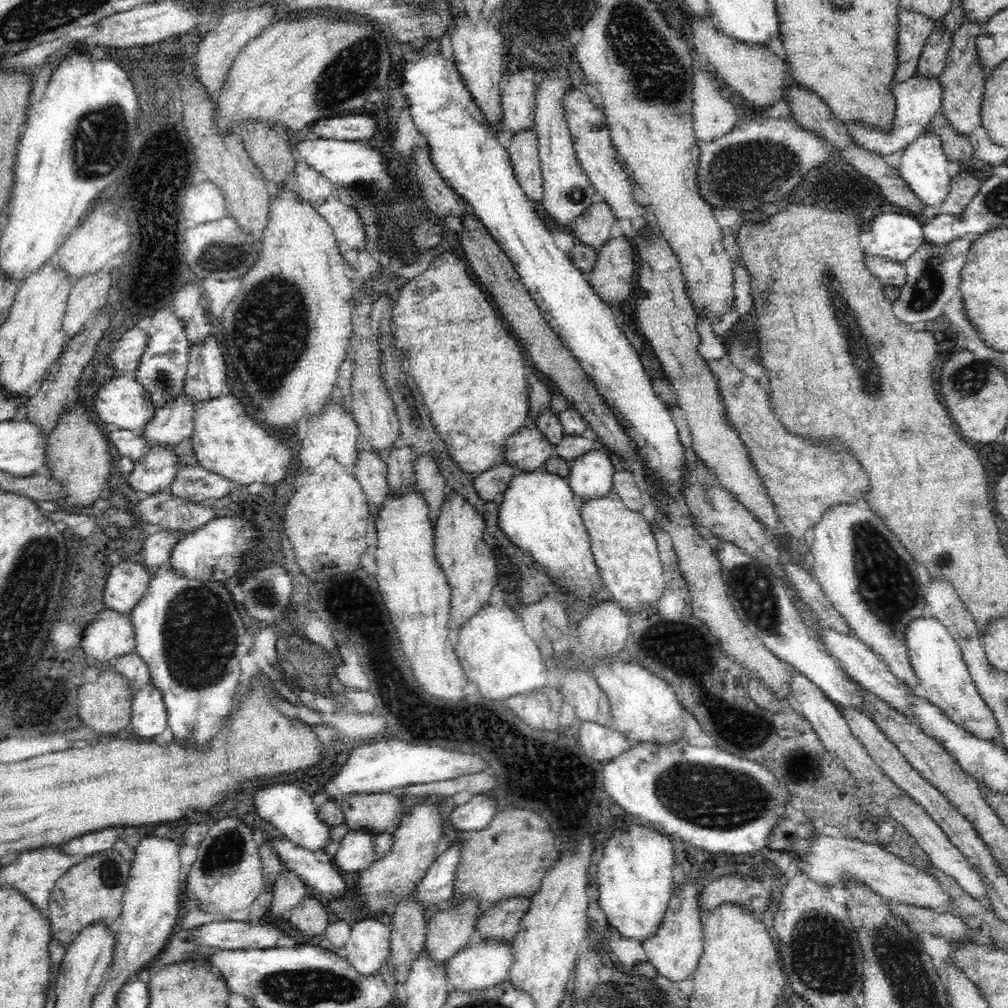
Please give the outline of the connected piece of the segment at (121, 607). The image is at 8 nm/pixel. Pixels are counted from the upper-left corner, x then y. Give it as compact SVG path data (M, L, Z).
M139 553L112 567L104 588L105 608L130 613L149 586L150 573L139 562Z

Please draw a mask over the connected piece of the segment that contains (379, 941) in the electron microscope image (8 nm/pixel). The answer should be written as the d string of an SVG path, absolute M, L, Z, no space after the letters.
M365 916L351 926L351 935L344 948L348 953L350 966L364 976L370 976L382 969L391 957L391 930L388 925L378 921L377 916Z

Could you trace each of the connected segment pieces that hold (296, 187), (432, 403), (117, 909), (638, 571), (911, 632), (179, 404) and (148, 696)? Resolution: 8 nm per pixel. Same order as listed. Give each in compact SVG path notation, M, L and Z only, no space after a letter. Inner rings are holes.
M300 161L295 166L293 190L297 196L308 200L310 204L322 204L330 196L335 187L318 170L314 170L310 164Z
M441 251L428 269L405 283L391 311L394 349L408 361L408 375L414 377L422 403L430 409L430 422L449 454L457 456L462 471L478 476L504 461L506 439L525 427L524 421L530 414L527 381L530 373L518 338L510 336L511 330L504 326L486 294L466 272L468 260Z
M110 848L82 858L56 882L48 904L48 919L53 938L68 948L84 927L92 923L116 925L123 906L123 895L128 884L130 863Z
M612 490L606 496L582 501L581 519L588 531L598 574L615 601L633 612L642 610L644 604L650 606L658 602L666 590L664 564L656 548L652 526L642 517L642 513L626 508L618 493Z
M931 618L912 620L905 628L905 641L918 684L913 692L938 707L952 722L982 740L1000 742L996 717L978 692L952 633L941 621Z
M183 392L180 393L175 400L159 407L153 419L140 431L148 450L156 444L163 448L176 448L193 433L194 410L199 406L192 403Z
M151 682L134 692L129 728L140 740L152 740L166 730L167 712L160 689Z

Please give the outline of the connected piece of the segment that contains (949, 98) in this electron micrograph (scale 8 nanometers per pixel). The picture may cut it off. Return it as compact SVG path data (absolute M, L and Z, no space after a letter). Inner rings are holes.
M965 20L953 32L946 66L939 76L942 87L942 106L940 112L948 119L956 134L971 134L981 125L981 104L985 89L985 80L990 74L984 69L984 64L977 60L977 36L981 31L981 22Z

